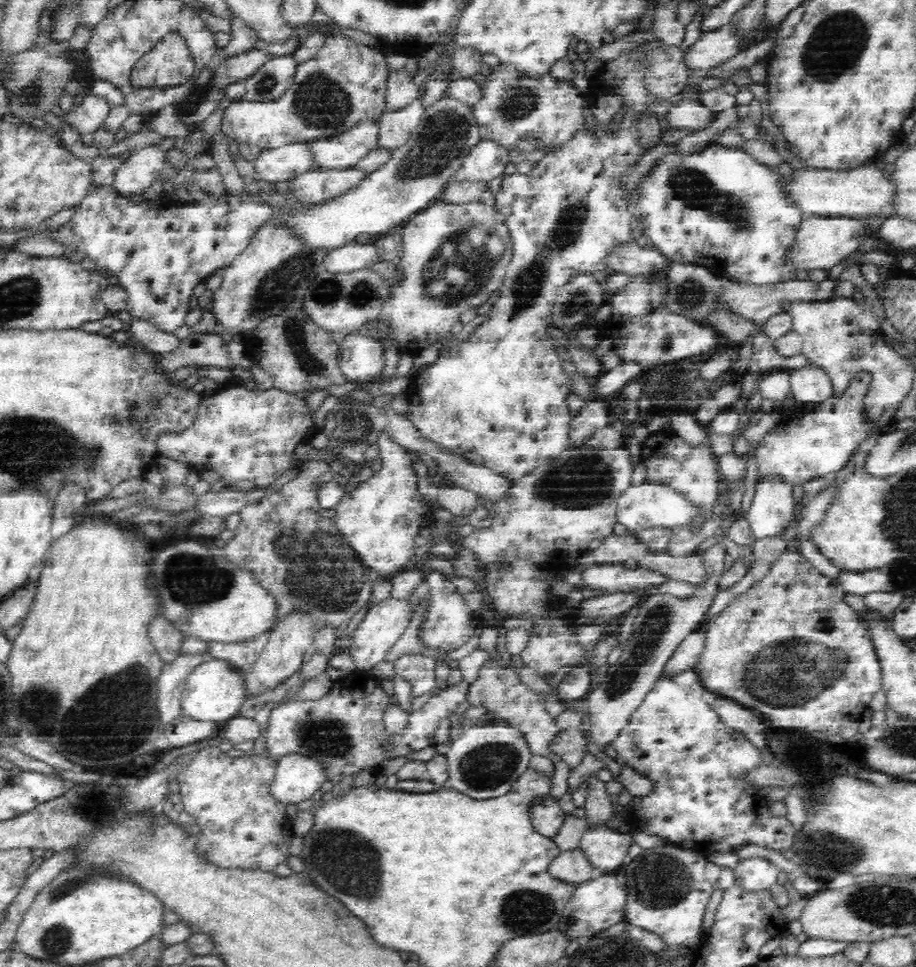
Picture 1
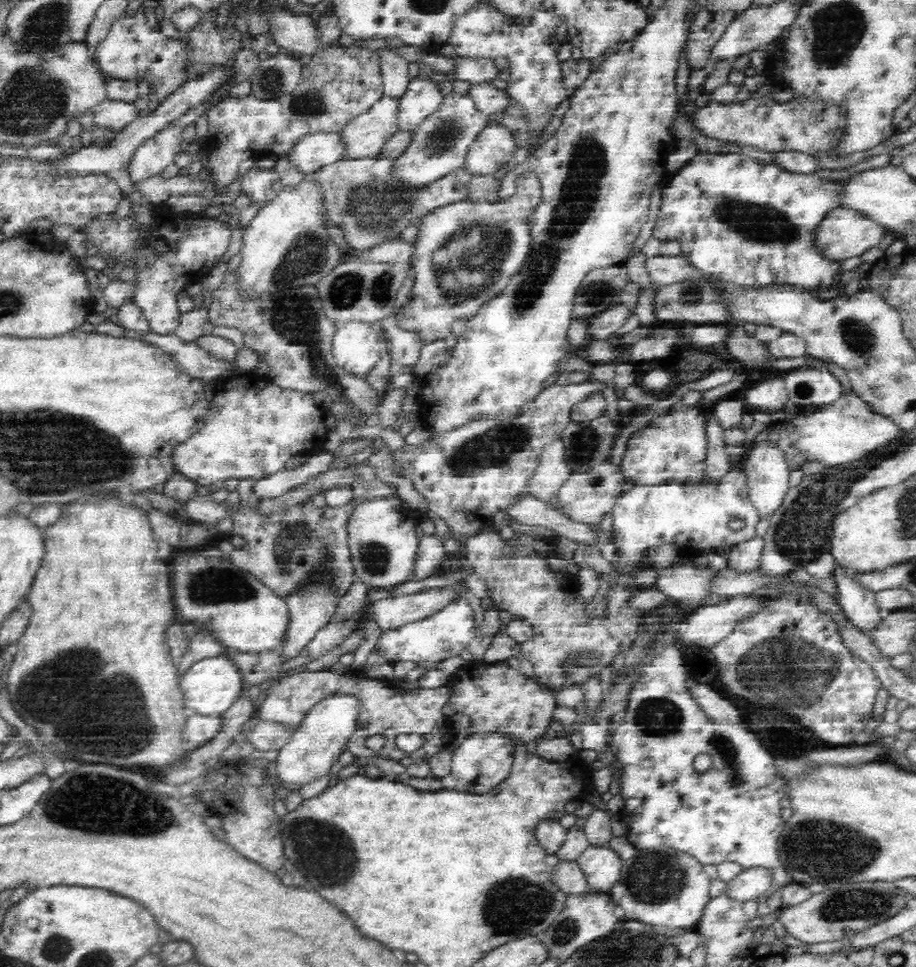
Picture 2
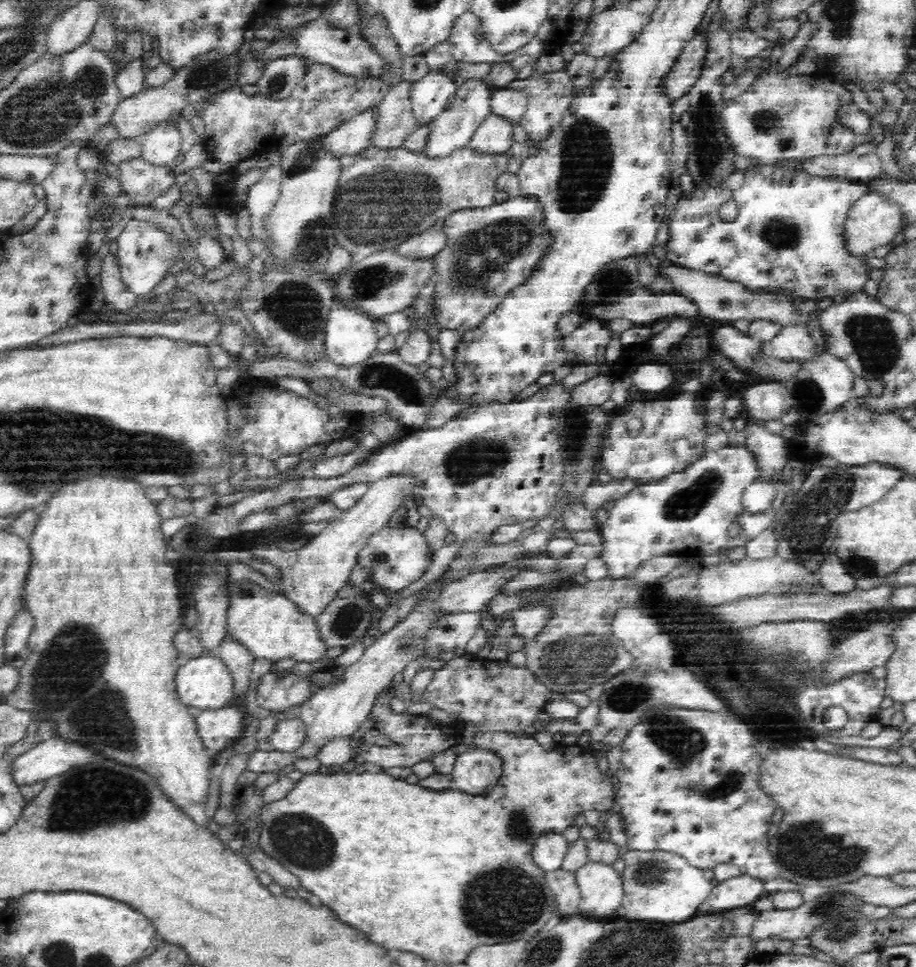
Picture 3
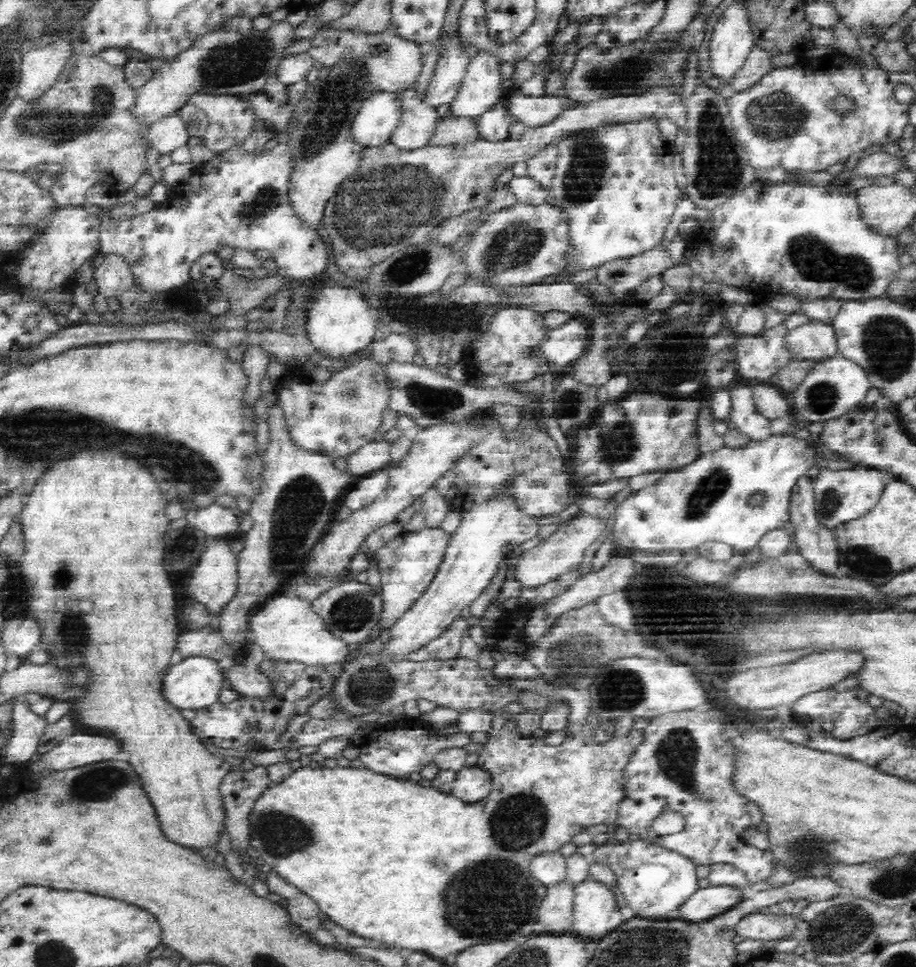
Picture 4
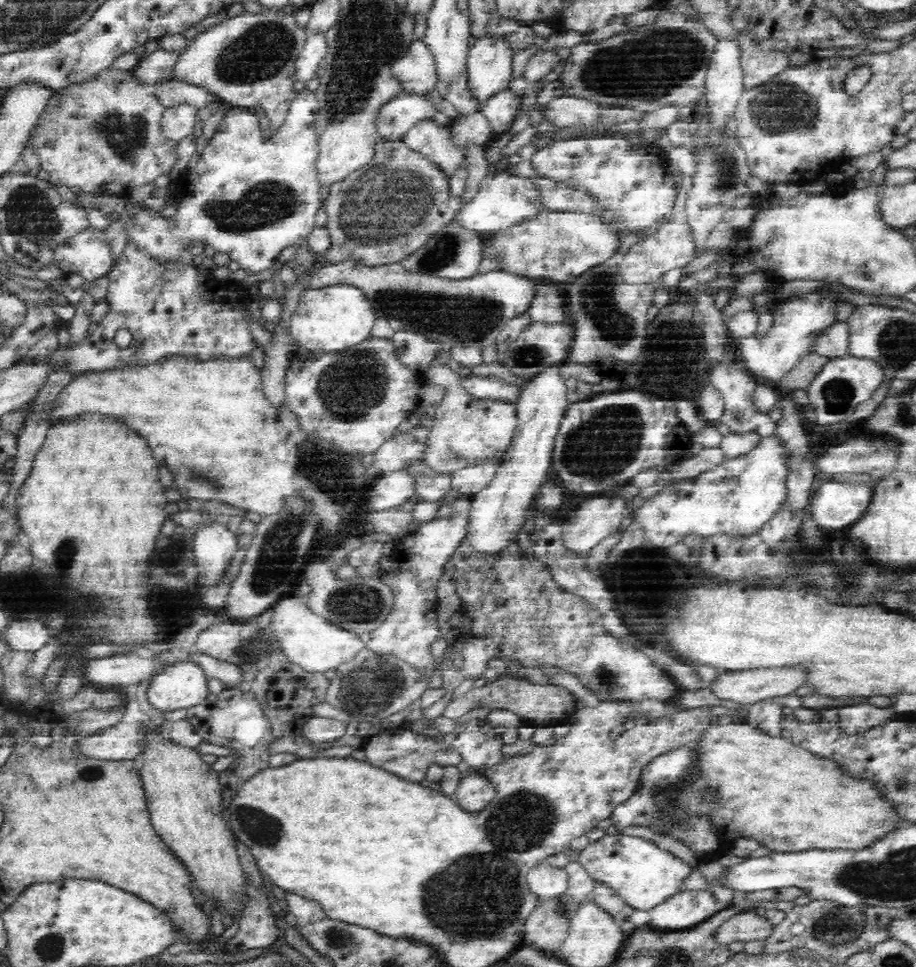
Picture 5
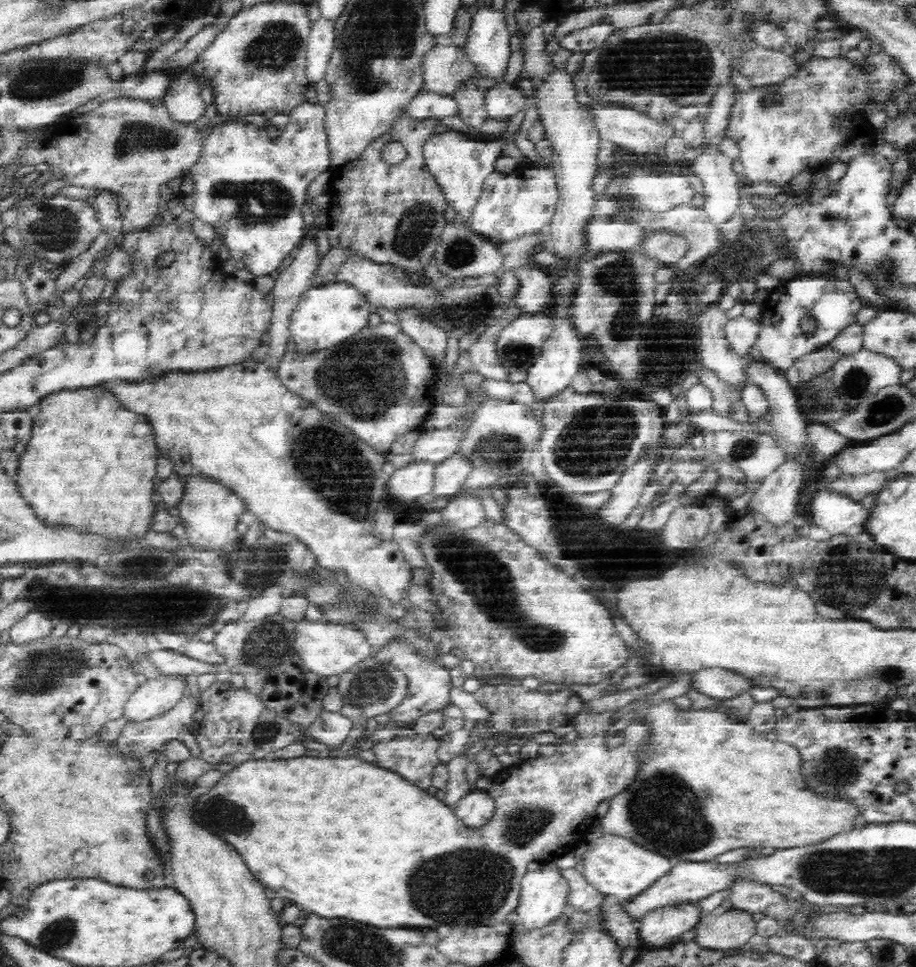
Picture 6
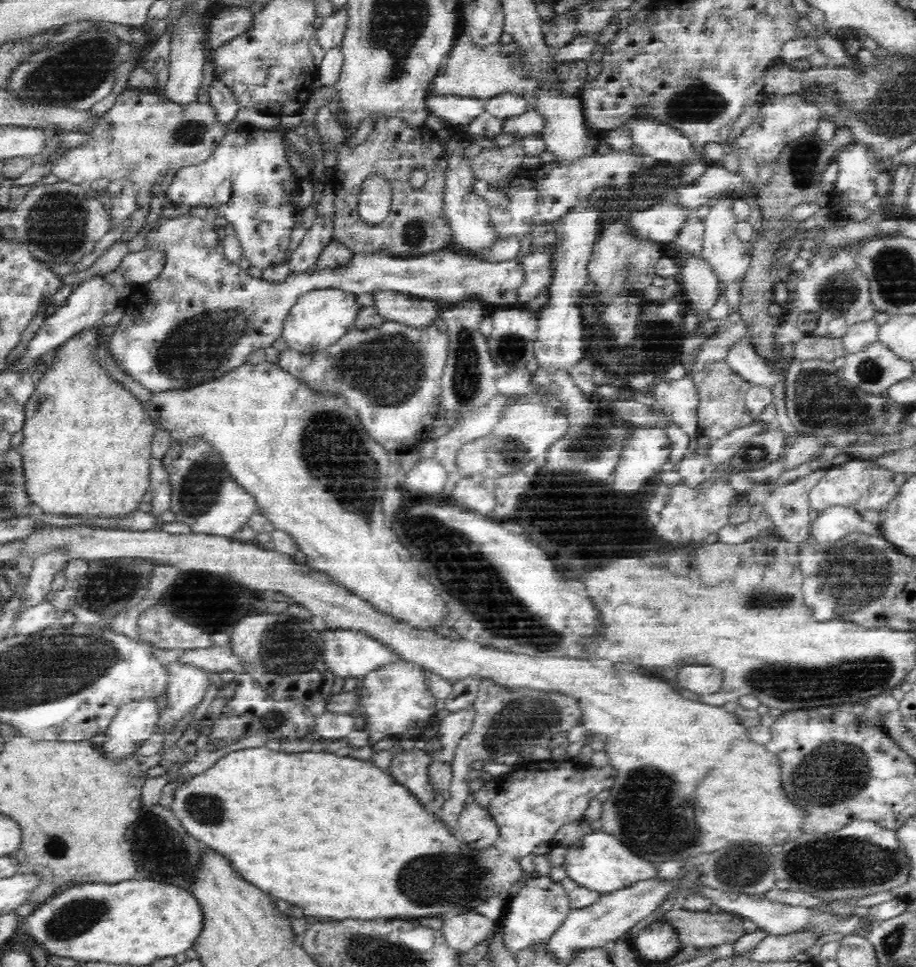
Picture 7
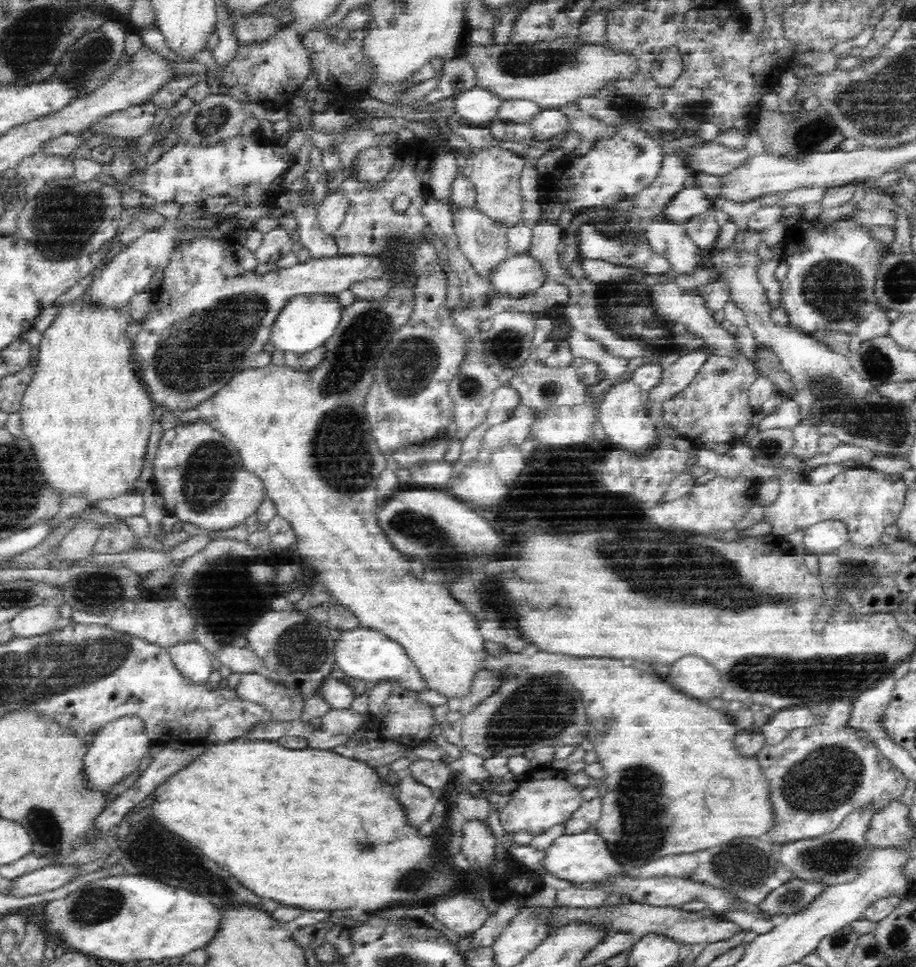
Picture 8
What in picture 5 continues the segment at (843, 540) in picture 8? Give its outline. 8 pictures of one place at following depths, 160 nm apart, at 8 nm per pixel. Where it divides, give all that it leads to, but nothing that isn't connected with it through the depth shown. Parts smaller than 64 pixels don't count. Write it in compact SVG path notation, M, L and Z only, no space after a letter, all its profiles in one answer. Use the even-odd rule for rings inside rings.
M827 480L816 488L808 504L813 521L822 531L851 527L865 515L873 489Z

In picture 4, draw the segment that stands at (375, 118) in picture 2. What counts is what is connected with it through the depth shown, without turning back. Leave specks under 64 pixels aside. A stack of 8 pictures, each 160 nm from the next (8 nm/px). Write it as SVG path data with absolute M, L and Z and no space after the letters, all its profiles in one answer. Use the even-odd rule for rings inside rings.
M414 89L402 93L401 97L405 102L406 114L391 142L406 151L432 146L433 132L437 132L442 118L438 116L434 106L416 98Z

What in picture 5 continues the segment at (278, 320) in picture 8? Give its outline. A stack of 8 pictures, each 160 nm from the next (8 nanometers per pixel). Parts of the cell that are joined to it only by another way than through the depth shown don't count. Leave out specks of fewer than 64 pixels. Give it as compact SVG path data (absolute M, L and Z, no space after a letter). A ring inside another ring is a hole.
M354 285L308 287L300 292L298 298L298 304L290 316L289 329L304 354L328 355L356 344L368 336L376 318L368 298Z

